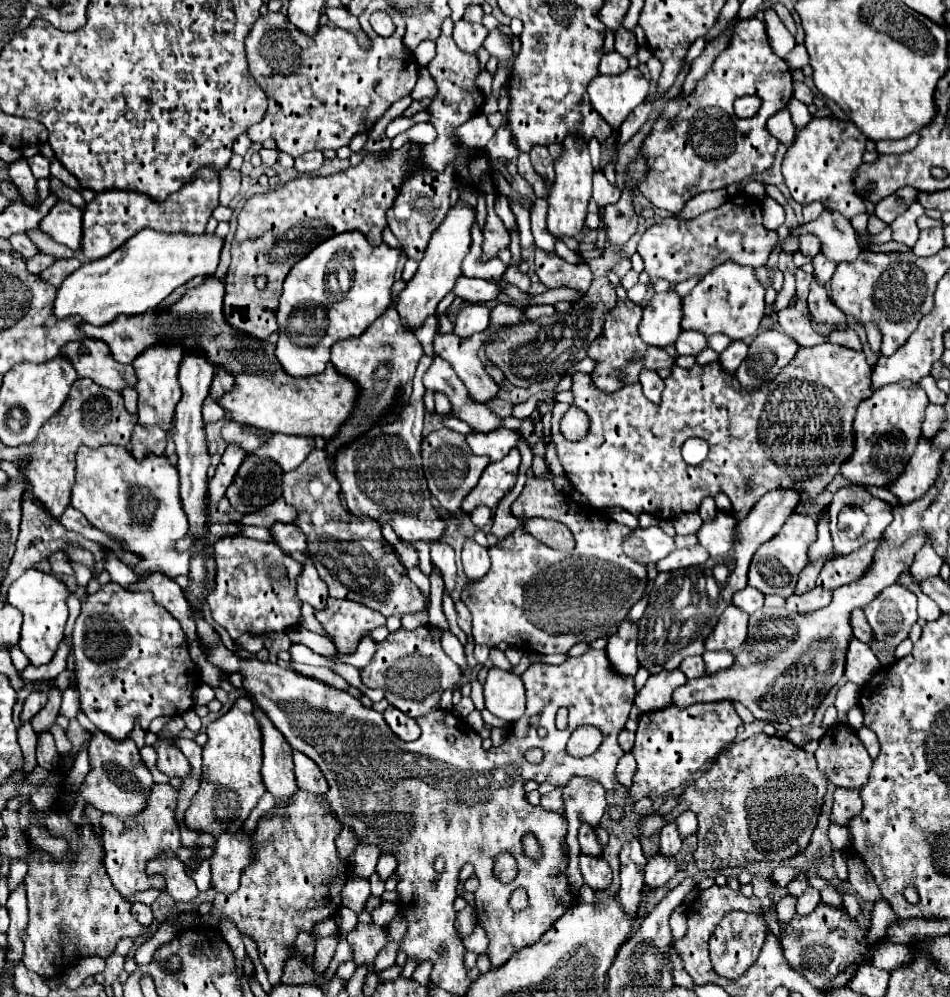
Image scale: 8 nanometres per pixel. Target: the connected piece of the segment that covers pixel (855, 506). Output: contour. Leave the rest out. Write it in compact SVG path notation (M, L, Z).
M852 485L852 487L844 487L836 491L832 505L830 505L830 533L834 541L834 553L848 555L850 551L856 551L858 547L862 547L864 543L880 539L884 529L892 523L892 505L898 505L896 497L888 493L888 489L882 489L882 487Z

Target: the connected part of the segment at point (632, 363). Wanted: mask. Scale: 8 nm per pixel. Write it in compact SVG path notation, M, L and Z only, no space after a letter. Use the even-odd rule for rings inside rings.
M618 299L614 309L610 311L610 315L606 317L604 337L596 339L590 345L588 355L598 361L596 369L592 371L592 379L594 379L596 387L600 387L606 393L616 391L630 383L638 383L638 375L642 369L656 371L660 367L672 367L676 363L676 357L672 357L672 355L664 353L664 349L652 347L640 339L640 335L638 335L640 315L642 315L642 307L638 303L634 303L630 299Z

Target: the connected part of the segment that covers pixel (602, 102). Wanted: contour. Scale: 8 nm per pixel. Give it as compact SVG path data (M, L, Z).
M626 69L620 75L598 75L588 85L592 107L610 123L612 129L620 129L624 119L644 103L650 93L650 83L640 69Z

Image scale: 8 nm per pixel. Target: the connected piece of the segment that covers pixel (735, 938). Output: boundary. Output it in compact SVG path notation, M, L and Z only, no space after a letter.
M742 911L728 913L710 937L710 961L714 971L726 979L738 979L740 975L744 975L762 949L766 929L766 919L756 919L756 915L746 915Z

